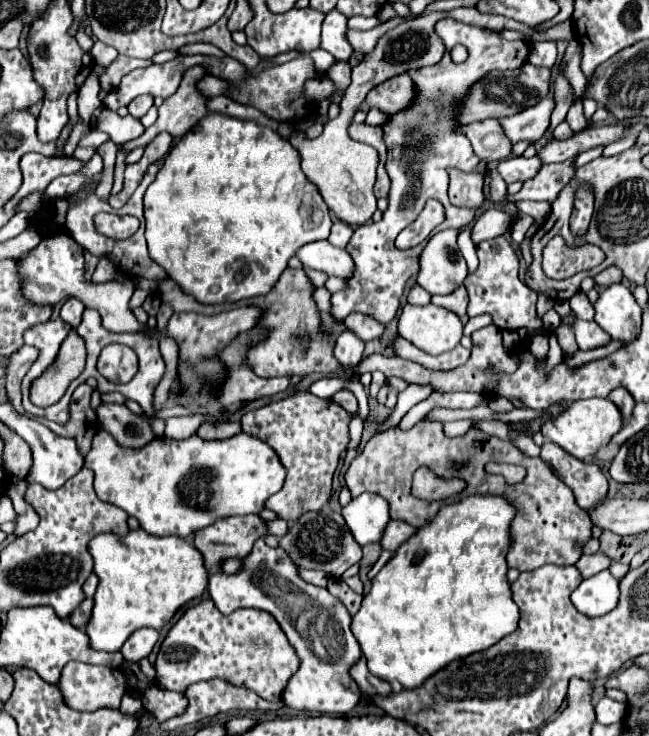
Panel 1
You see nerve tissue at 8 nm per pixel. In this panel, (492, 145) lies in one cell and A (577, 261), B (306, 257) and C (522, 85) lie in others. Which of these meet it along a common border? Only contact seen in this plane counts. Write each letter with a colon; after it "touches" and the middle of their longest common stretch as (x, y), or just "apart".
A: apart
B: apart
C: touches (481, 120)

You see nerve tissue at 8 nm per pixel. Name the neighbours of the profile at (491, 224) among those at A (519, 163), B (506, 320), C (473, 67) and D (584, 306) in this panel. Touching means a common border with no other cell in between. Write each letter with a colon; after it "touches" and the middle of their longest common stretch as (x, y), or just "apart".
A: apart
B: touches (488, 239)
C: touches (475, 219)
D: apart

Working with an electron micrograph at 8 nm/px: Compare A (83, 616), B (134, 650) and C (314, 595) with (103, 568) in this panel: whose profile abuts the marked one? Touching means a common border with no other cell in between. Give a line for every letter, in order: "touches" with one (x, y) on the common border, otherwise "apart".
A: touches (91, 613)
B: touches (136, 630)
C: touches (206, 584)

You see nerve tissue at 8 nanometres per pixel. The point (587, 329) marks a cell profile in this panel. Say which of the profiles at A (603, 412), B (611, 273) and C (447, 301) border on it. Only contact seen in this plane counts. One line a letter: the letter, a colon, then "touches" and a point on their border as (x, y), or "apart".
A: apart
B: apart
C: apart

